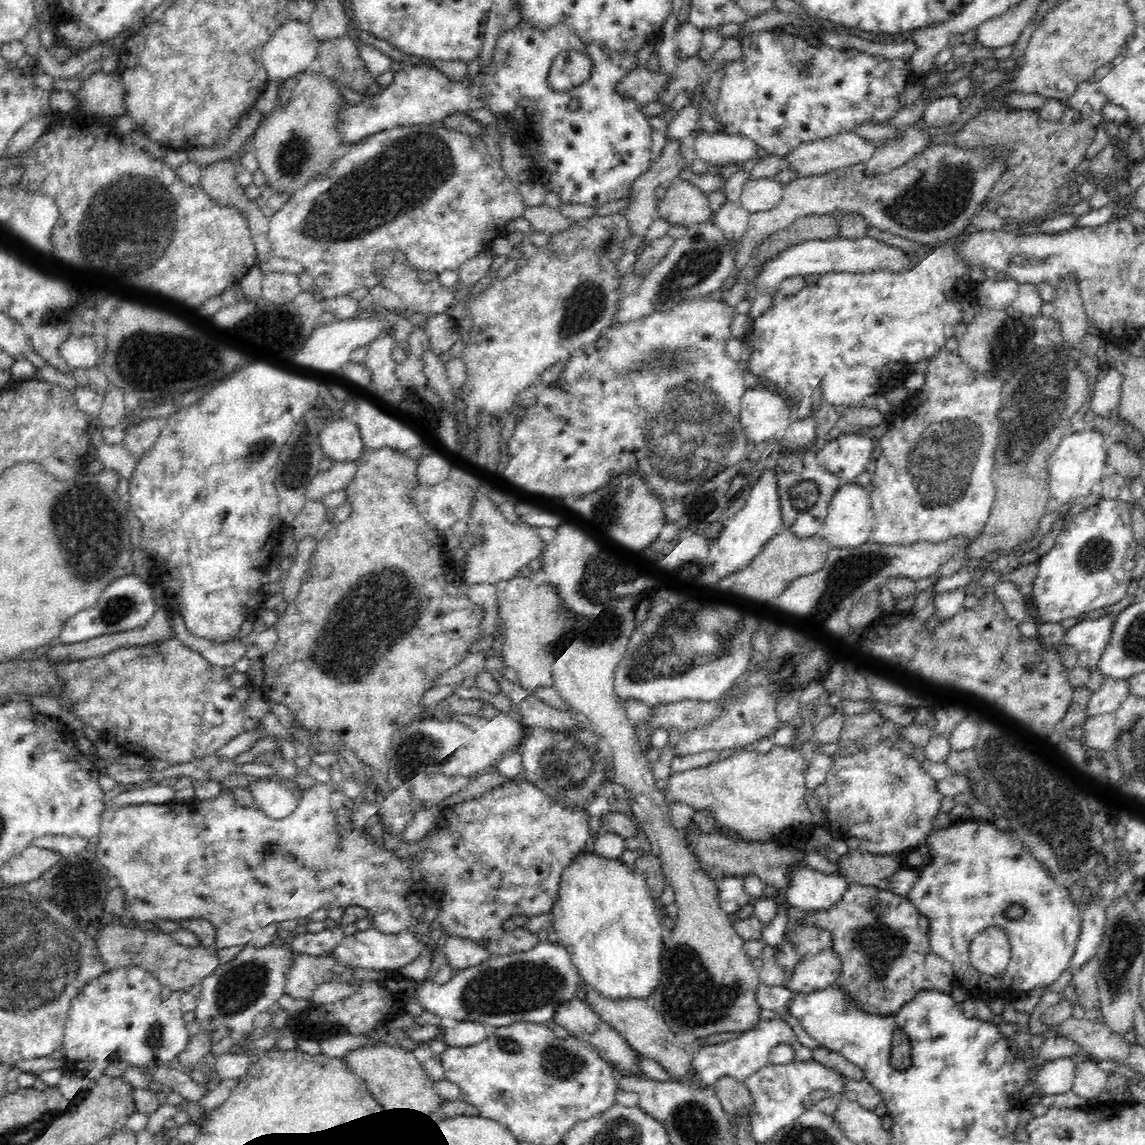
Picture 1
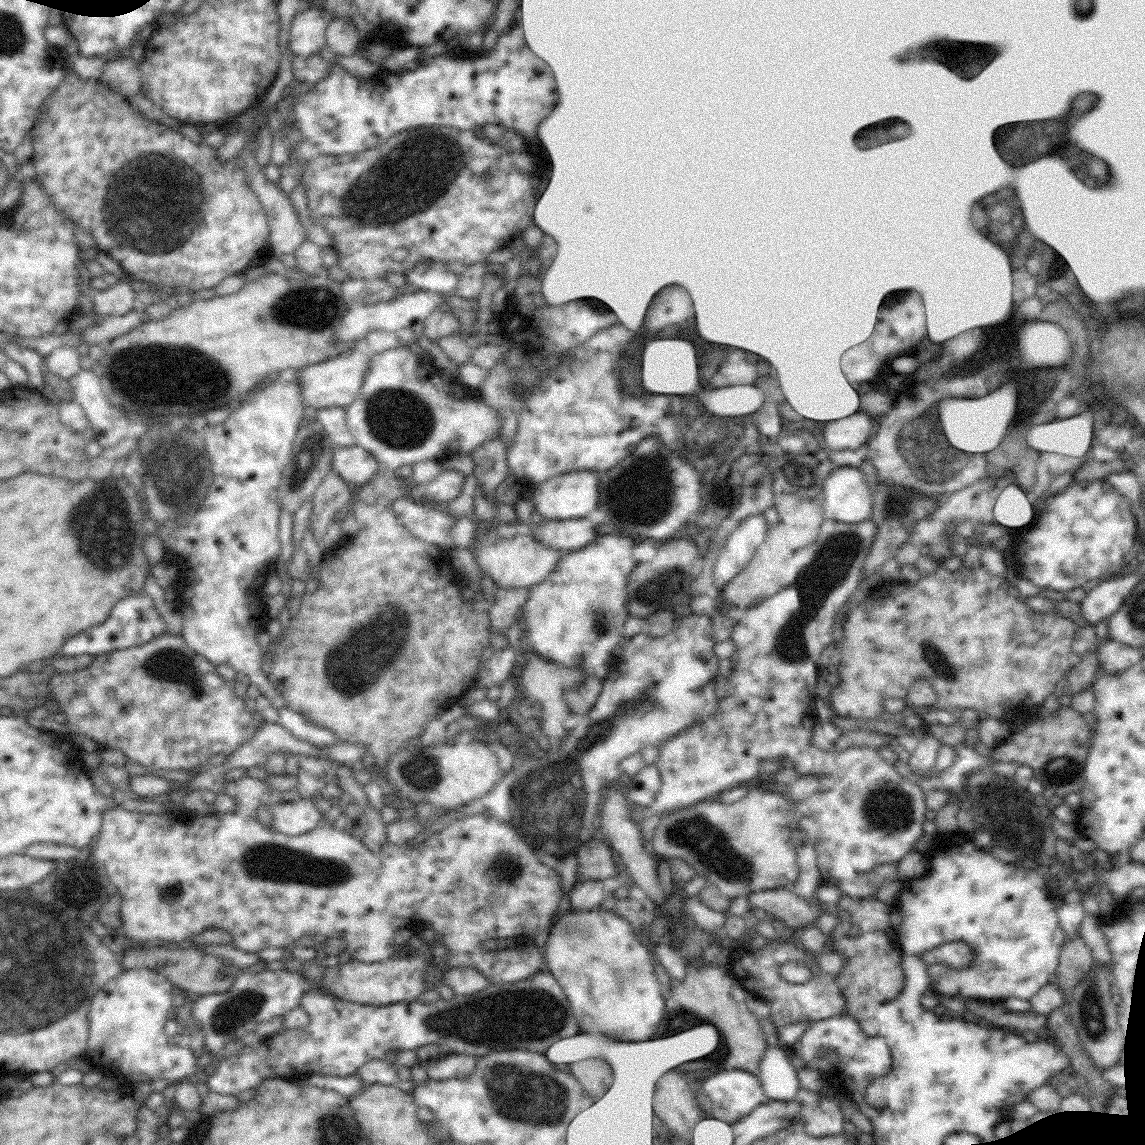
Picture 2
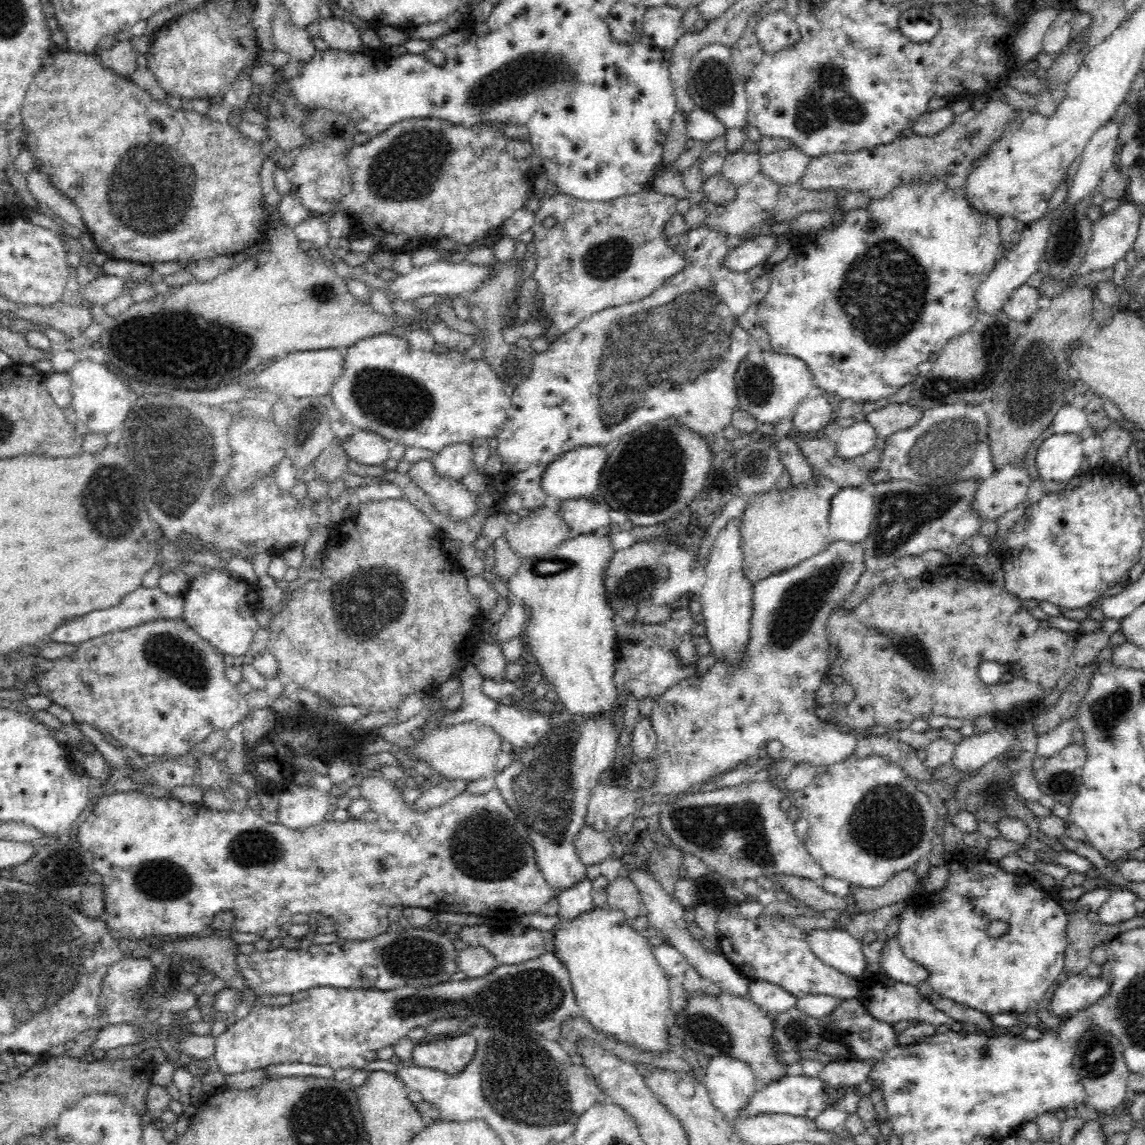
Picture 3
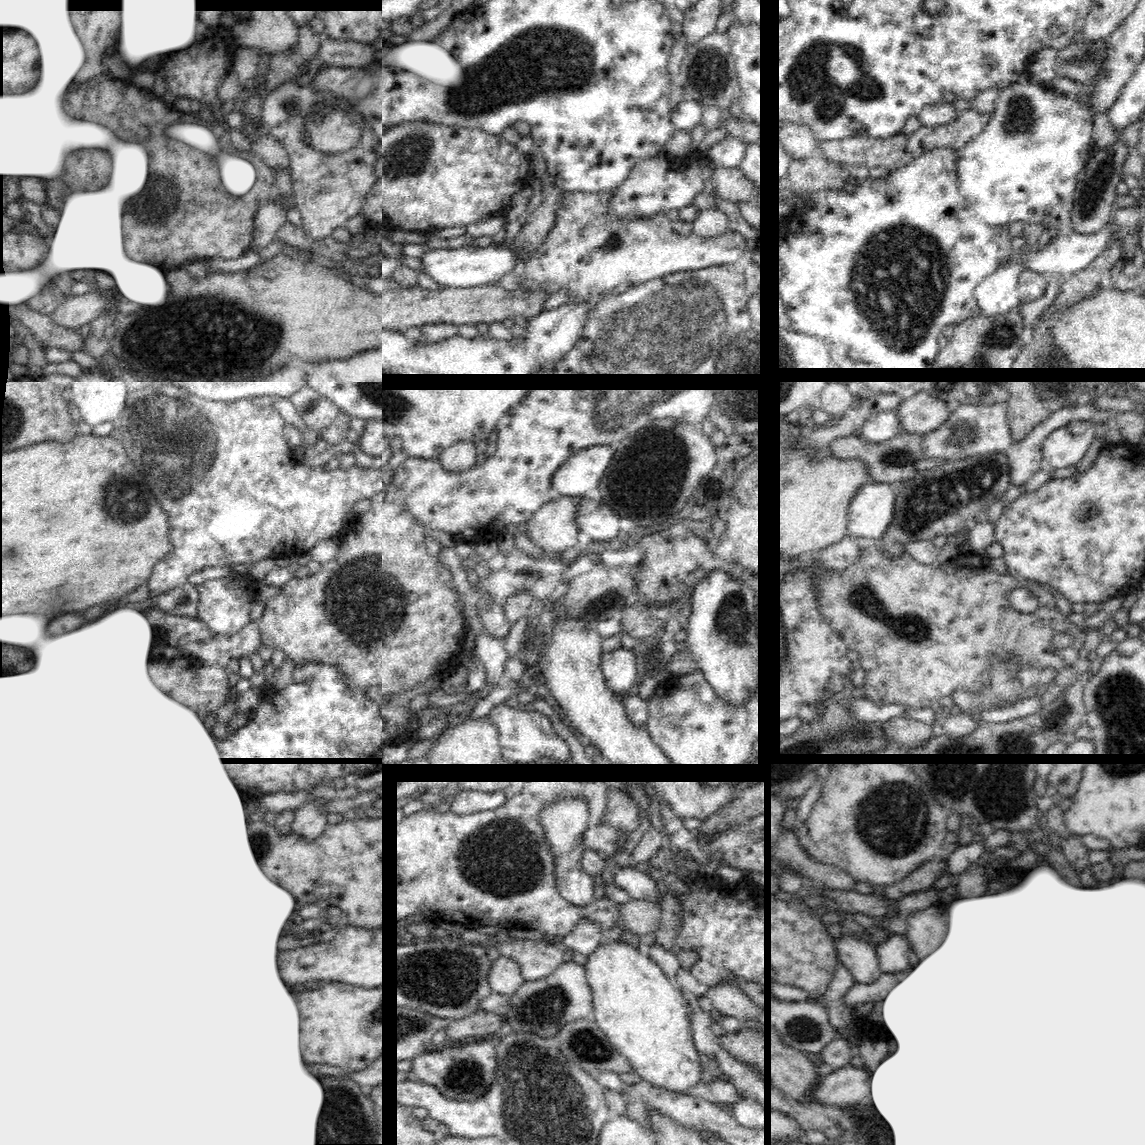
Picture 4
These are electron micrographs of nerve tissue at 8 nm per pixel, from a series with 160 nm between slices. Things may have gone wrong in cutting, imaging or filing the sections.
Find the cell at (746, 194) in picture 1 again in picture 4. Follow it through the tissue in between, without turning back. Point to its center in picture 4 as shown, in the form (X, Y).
(799, 143)

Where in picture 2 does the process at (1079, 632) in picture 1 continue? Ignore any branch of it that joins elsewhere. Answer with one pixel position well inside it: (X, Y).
(1102, 603)

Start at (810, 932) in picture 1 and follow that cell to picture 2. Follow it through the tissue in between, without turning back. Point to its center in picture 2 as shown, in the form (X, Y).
(790, 1003)

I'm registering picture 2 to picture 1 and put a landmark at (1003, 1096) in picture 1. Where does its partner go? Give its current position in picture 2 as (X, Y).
(986, 1101)

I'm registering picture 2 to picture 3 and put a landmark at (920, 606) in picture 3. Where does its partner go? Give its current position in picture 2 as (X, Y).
(918, 591)

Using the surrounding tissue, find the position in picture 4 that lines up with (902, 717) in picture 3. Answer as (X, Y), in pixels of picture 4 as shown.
(918, 708)

